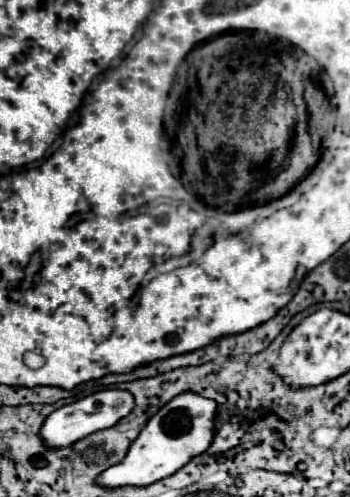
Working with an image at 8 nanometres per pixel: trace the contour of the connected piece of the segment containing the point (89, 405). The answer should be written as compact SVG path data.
M101 390L101 392L95 392L91 396L77 400L73 404L65 404L65 406L53 410L45 418L45 422L41 424L39 438L41 438L45 448L61 450L61 448L71 446L77 440L81 440L81 438L85 438L97 430L111 428L113 424L117 424L117 420L127 416L131 410L133 410L133 396L129 392L125 392L125 390Z

